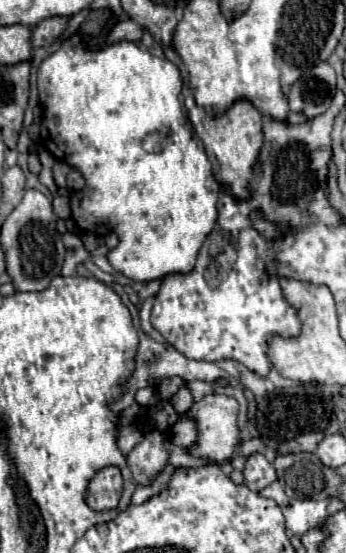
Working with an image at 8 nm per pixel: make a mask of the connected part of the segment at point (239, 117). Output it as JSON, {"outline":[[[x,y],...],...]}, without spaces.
{"outline":[[[186,95],[184,103],[188,109],[190,123],[206,147],[206,155],[212,163],[214,177],[218,179],[218,183],[226,185],[234,197],[246,199],[250,195],[248,179],[252,173],[252,165],[256,163],[262,141],[264,141],[264,137],[262,137],[262,113],[246,99],[238,99],[222,117],[210,117],[202,107],[196,105],[192,95]]]}

